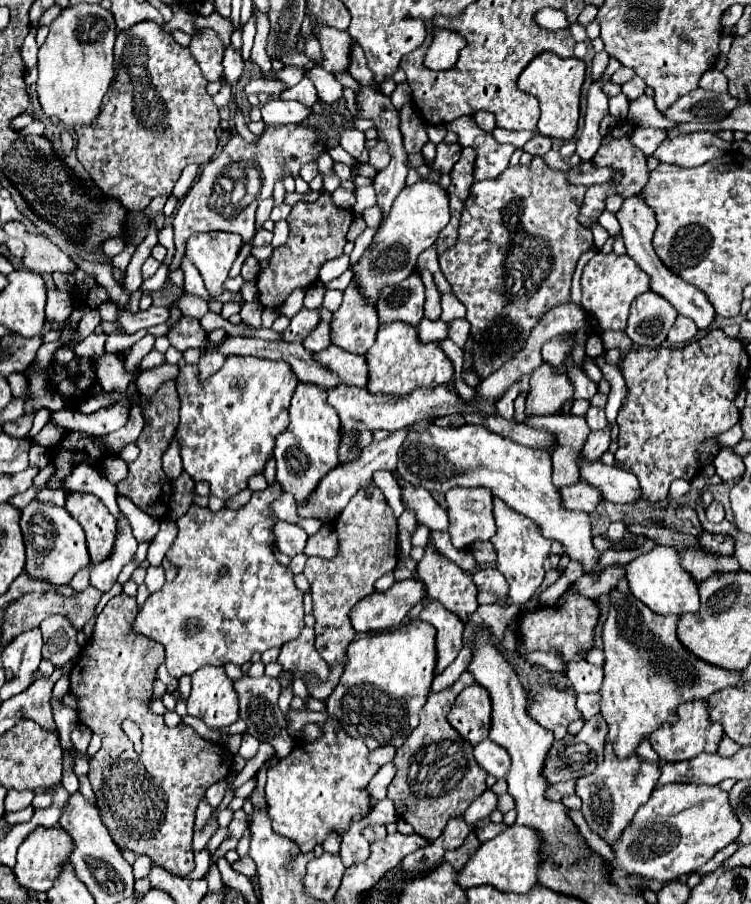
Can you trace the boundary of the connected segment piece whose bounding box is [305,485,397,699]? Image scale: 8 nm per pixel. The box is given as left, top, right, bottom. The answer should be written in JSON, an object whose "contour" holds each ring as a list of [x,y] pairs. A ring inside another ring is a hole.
{"contour":[[[371,485],[353,495],[351,503],[343,509],[339,519],[335,521],[335,531],[339,535],[339,545],[341,545],[339,555],[333,561],[309,557],[305,567],[305,577],[311,583],[313,615],[317,619],[315,645],[321,657],[331,667],[329,681],[321,681],[319,687],[313,687],[309,677],[305,677],[309,693],[315,699],[327,699],[335,689],[335,685],[339,683],[343,671],[341,657],[349,641],[355,637],[355,629],[349,617],[353,605],[369,597],[375,591],[375,581],[387,571],[393,571],[397,567],[397,519],[377,485]]]}

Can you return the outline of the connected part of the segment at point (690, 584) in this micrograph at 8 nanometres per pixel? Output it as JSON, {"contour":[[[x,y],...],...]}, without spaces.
{"contour":[[[653,547],[647,555],[641,555],[627,563],[627,581],[631,593],[643,601],[651,611],[659,615],[683,615],[683,613],[695,613],[699,611],[699,585],[695,579],[691,579],[689,571],[681,565],[681,555],[675,547]]]}

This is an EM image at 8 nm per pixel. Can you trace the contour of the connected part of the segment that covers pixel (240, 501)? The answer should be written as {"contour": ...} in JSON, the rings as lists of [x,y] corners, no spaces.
{"contour":[[[246,488],[239,492],[237,495],[230,498],[226,503],[225,506],[231,509],[240,509],[243,507],[249,499],[251,498],[252,491],[249,488]]]}

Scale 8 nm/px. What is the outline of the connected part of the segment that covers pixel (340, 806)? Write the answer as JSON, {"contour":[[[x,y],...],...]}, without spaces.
{"contour":[[[329,719],[321,727],[323,737],[319,741],[309,745],[297,743],[291,755],[279,759],[279,763],[267,771],[265,797],[275,833],[295,841],[303,853],[313,851],[313,847],[321,845],[331,833],[343,837],[355,821],[369,815],[367,783],[379,769],[367,761],[369,749],[365,743],[343,735],[335,719]]]}

